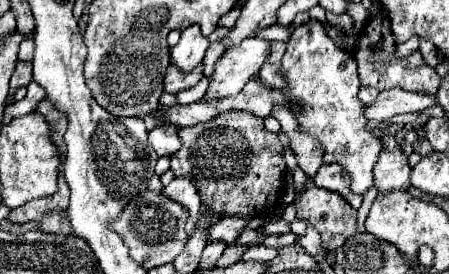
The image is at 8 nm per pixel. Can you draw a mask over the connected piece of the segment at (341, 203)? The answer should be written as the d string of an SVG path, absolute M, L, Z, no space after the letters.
M307 182L303 192L295 198L297 216L309 220L313 228L319 230L323 248L335 252L349 236L357 232L357 210L351 204L329 192L317 188L313 182Z

